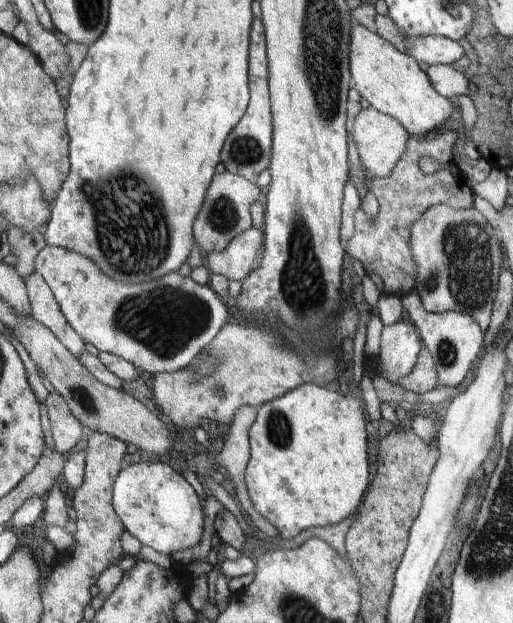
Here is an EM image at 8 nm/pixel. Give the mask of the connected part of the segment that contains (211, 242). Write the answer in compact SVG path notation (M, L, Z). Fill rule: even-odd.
M227 171L215 174L202 210L194 223L194 234L199 247L203 248L207 255L225 251L231 239L250 228L250 205L257 201L257 197L257 186L241 176Z

